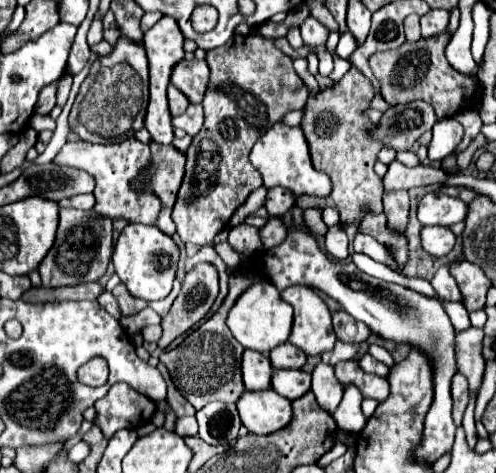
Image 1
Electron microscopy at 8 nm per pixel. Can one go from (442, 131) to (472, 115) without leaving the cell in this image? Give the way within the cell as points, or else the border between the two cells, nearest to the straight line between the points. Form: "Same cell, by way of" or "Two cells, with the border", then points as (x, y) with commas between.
Two cells, with the border (455, 117), (458, 120), (458, 123), (461, 123), (462, 127), (464, 128), (463, 140), (461, 140), (459, 147), (456, 149), (456, 153)

